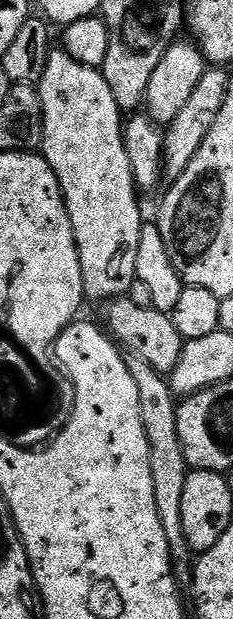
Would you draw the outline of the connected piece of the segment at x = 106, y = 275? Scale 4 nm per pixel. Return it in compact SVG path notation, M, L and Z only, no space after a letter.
M53 48L48 53L46 72L42 72L38 89L44 117L42 153L50 168L54 168L54 176L58 176L58 184L64 193L64 203L70 216L70 224L74 228L82 264L84 297L88 300L97 298L101 304L125 297L131 291L128 289L136 282L138 236L142 217L140 218L140 202L136 199L138 191L134 172L130 168L130 156L124 143L124 126L118 100L114 100L114 92L110 92L110 84L106 84L100 70L78 64L78 60L74 60L74 56L67 54L63 48Z

